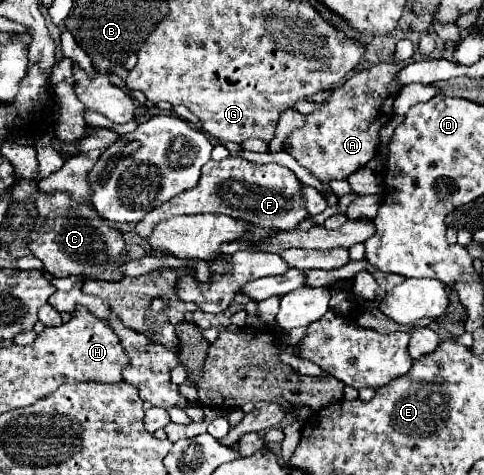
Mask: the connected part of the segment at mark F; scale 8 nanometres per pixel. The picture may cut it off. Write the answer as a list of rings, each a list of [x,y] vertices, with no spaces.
[[[228,156],[220,162],[210,160],[206,166],[202,166],[198,186],[180,192],[168,204],[162,204],[156,210],[148,212],[144,220],[132,228],[132,232],[146,238],[150,236],[150,230],[154,230],[154,224],[158,224],[160,220],[168,220],[180,214],[202,214],[202,212],[228,214],[260,228],[278,228],[278,230],[292,230],[300,220],[306,218],[306,210],[302,208],[302,198],[300,198],[300,182],[292,170],[280,164],[254,164],[244,158]]]

